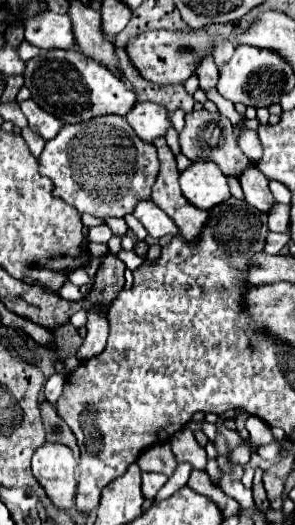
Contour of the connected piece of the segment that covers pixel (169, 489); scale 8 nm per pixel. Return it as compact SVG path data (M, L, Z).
M181 462L181 464L175 468L175 474L173 474L173 476L167 480L167 484L159 490L159 494L155 496L155 500L159 502L159 500L163 500L163 498L169 498L169 496L175 494L181 486L185 486L187 480L189 480L191 470L193 470L193 466L191 466L189 462Z

